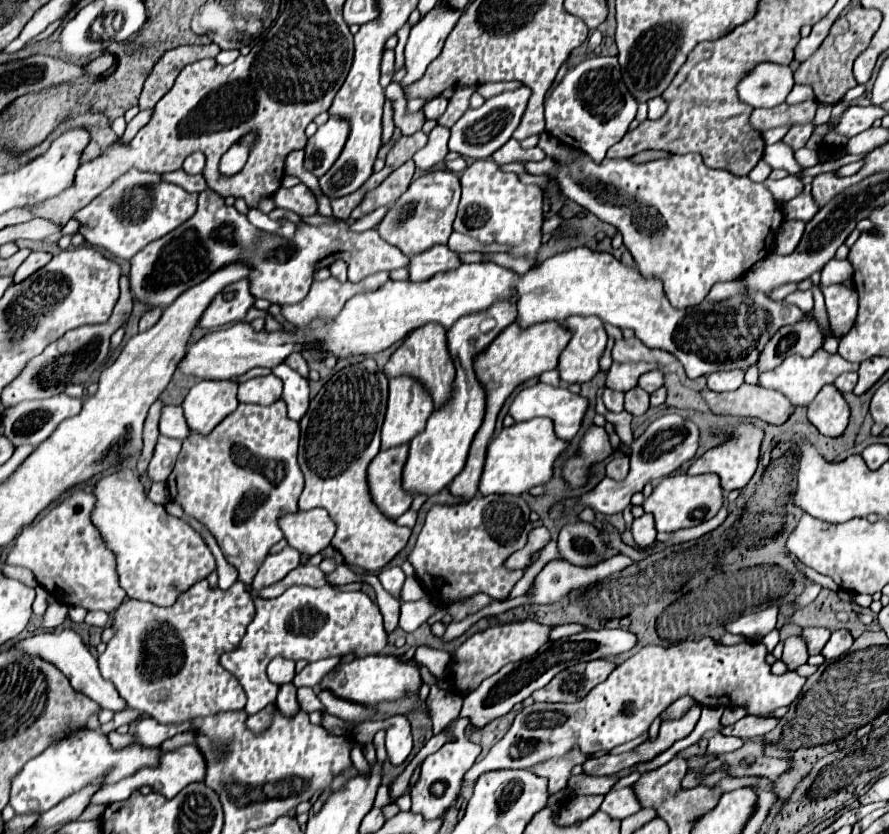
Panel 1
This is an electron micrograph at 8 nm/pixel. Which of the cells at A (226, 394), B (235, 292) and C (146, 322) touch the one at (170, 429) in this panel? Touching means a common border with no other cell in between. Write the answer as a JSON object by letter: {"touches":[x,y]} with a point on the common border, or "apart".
{"A":{"touches":[185,418]},"B":"apart","C":"apart"}

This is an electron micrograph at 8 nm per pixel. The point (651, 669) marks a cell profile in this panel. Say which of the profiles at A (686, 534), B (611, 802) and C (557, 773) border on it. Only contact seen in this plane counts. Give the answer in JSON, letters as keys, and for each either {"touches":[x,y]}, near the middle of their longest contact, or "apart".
{"A":"apart","B":"apart","C":{"touches":[561,756]}}

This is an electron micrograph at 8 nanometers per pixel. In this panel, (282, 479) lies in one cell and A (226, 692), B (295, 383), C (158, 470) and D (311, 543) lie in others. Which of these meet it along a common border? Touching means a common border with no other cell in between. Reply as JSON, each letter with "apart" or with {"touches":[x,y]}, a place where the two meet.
{"A":{"touches":[243,583]},"B":{"touches":[287,411]},"C":{"touches":[175,460]},"D":{"touches":[278,517]}}

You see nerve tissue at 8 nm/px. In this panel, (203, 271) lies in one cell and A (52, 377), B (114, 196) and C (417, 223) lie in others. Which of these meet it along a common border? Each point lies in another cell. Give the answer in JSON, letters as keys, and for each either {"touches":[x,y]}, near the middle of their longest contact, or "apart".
{"A":{"touches":[130,289]},"B":{"touches":[169,232]},"C":{"touches":[391,243]}}

